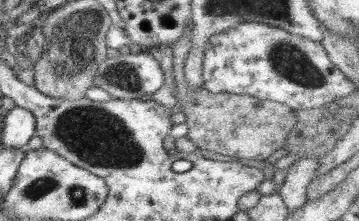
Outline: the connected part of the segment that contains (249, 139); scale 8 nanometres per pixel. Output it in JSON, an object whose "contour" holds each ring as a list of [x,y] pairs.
{"contour":[[[185,31],[173,46],[173,95],[177,99],[176,110],[186,116],[186,138],[192,140],[198,150],[208,150],[224,156],[266,161],[276,150],[285,145],[288,133],[297,118],[292,107],[271,100],[258,100],[253,96],[229,93],[213,93],[204,87],[191,89],[184,74],[184,62],[192,48],[191,32]]]}

